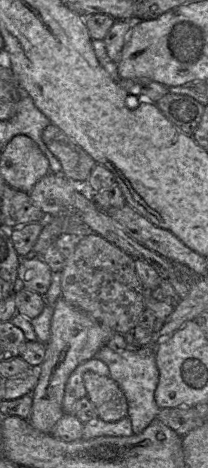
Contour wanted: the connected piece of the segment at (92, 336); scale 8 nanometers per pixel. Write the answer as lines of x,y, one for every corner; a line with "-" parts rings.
63,297
56,301
53,309
50,339
46,344
45,359
38,370
38,383
32,392
33,406
29,418
34,428
47,434
51,434
56,423
65,414
63,399
69,376
78,365
96,357
97,352
114,333
86,313
70,306

